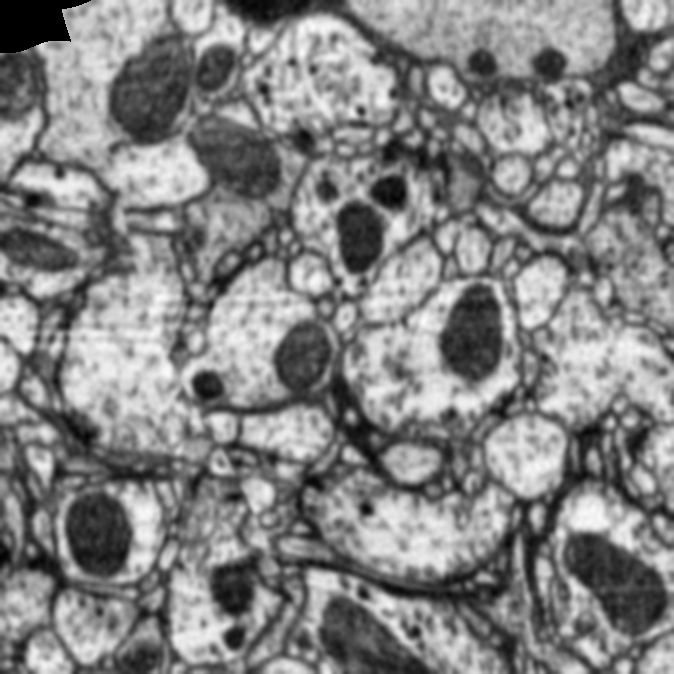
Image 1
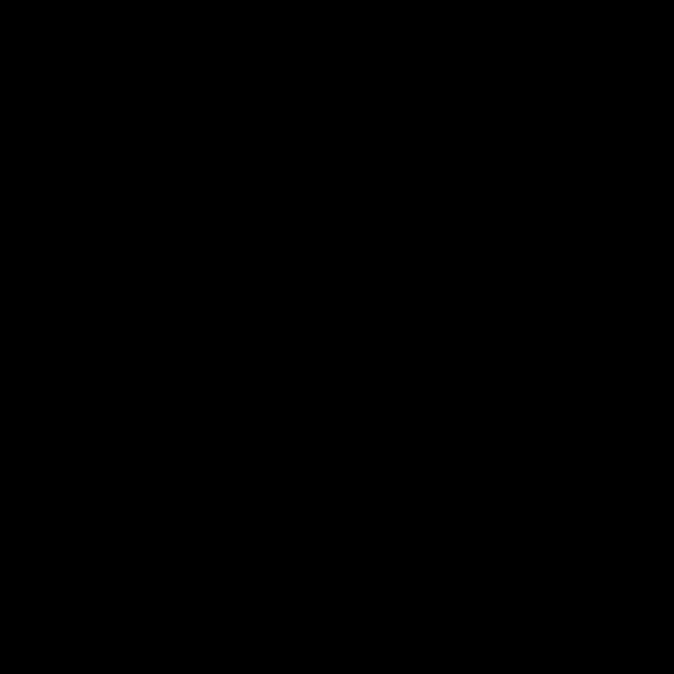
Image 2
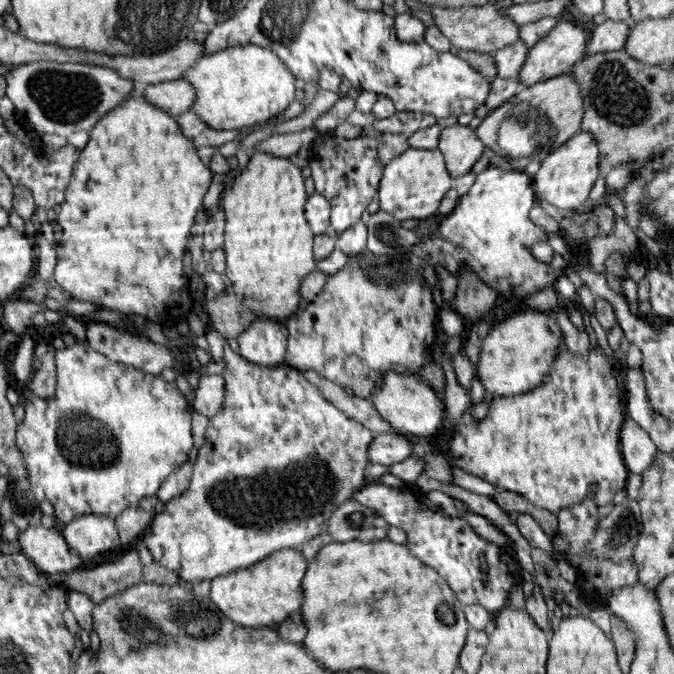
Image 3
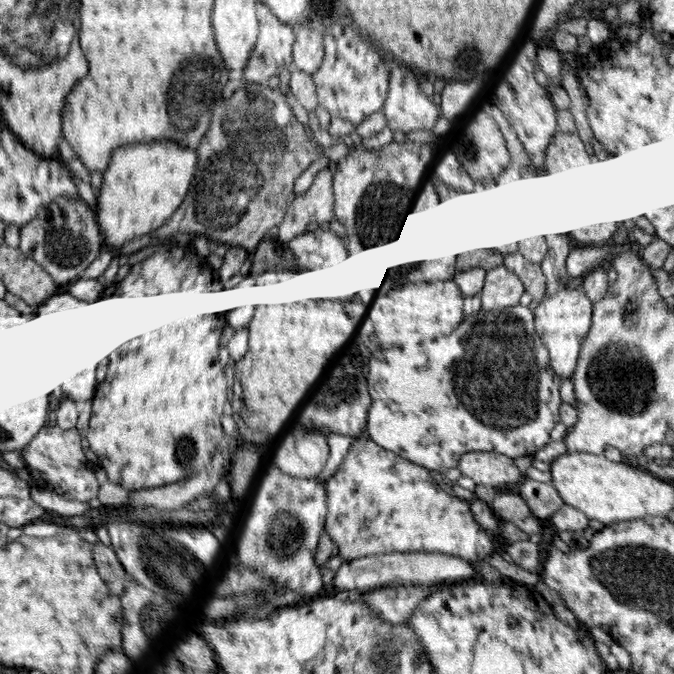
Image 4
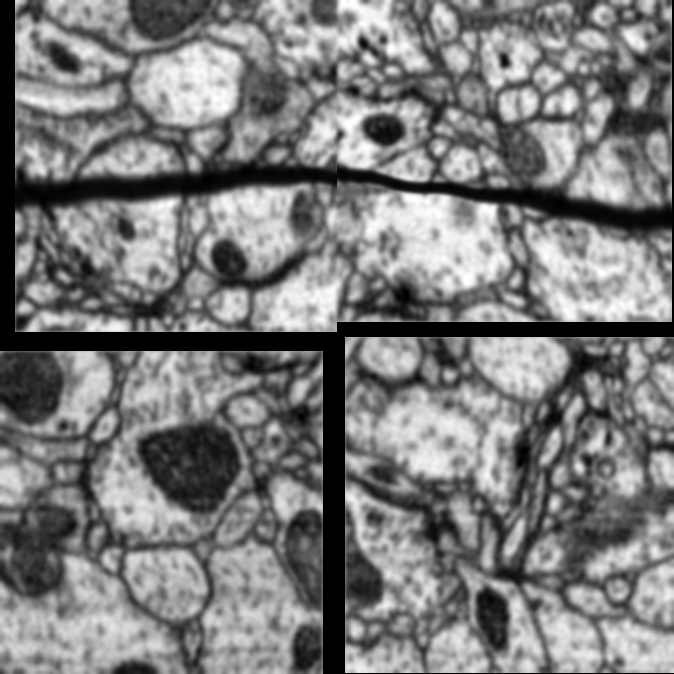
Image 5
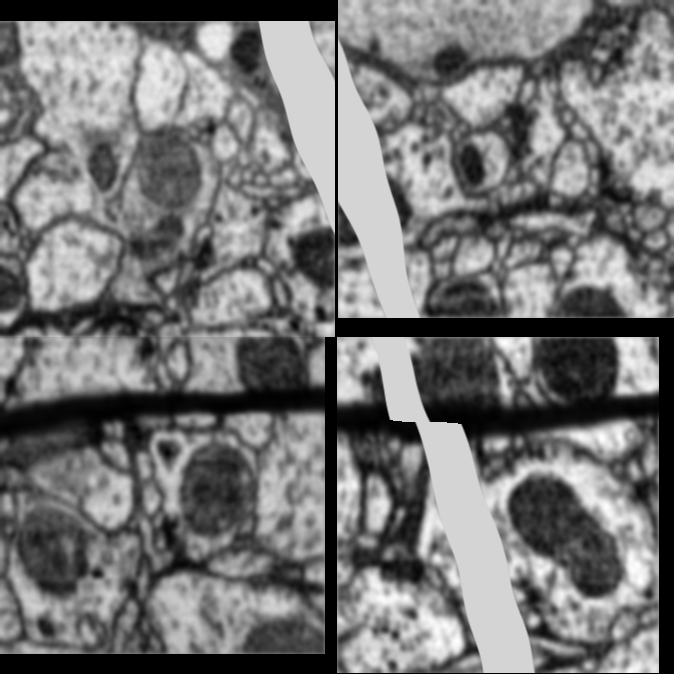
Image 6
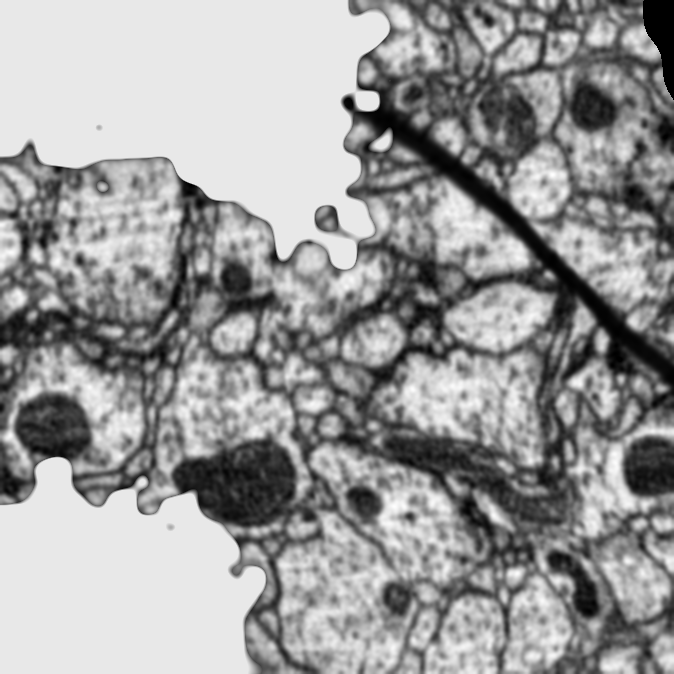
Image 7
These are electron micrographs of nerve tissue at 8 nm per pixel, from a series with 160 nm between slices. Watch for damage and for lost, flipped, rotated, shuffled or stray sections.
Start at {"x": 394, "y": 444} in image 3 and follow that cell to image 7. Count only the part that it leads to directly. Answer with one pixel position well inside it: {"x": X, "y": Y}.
{"x": 317, "y": 400}

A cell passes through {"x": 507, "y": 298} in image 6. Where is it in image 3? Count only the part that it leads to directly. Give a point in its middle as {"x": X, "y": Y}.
{"x": 569, "y": 172}

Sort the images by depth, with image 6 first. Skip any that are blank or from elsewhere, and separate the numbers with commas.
6, 4, 1, 5, 7, 3

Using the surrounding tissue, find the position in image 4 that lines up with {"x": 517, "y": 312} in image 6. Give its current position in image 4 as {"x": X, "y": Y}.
{"x": 548, "y": 345}

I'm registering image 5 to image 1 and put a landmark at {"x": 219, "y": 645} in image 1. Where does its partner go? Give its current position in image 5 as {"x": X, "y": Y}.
{"x": 180, "y": 532}

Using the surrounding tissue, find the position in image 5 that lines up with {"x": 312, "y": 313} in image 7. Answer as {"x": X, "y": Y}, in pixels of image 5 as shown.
{"x": 308, "y": 324}

